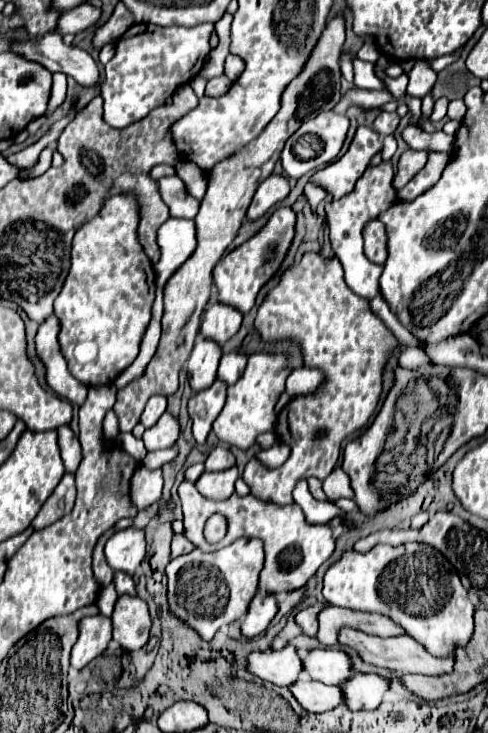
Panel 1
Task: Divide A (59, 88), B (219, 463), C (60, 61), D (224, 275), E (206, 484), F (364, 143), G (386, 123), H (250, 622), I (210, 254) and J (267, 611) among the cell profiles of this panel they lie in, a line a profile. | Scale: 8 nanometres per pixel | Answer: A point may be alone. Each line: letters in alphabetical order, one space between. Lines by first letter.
A
B
C
D
E
F
G
H J
I

